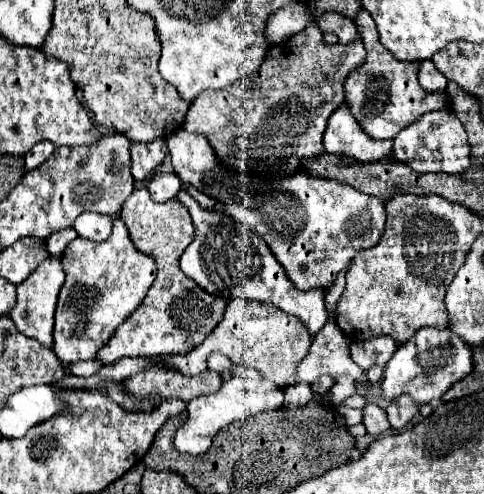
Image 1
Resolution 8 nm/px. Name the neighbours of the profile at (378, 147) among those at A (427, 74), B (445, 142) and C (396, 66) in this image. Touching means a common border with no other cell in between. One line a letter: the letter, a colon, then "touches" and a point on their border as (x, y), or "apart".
A: apart
B: touches (392, 147)
C: touches (362, 126)

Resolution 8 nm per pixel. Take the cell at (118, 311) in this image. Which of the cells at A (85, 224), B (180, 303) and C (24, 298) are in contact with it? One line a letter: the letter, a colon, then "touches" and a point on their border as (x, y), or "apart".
A: touches (102, 240)
B: touches (149, 287)
C: touches (56, 301)

